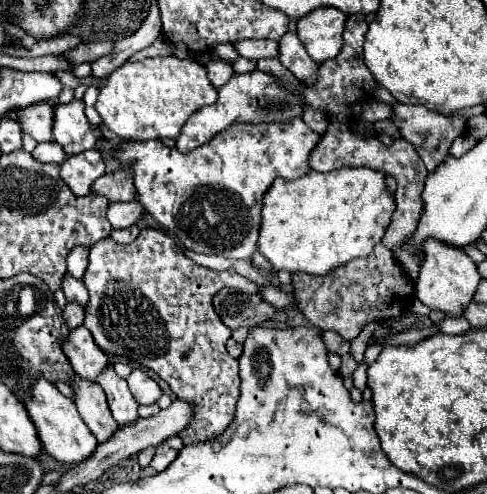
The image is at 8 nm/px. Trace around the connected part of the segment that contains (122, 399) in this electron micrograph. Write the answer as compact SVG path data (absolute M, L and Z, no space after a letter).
M108 367L98 377L98 385L104 389L112 417L120 427L126 427L138 419L138 413L136 413L138 403L132 399L132 393L128 391L128 383L122 377L118 377L112 367Z

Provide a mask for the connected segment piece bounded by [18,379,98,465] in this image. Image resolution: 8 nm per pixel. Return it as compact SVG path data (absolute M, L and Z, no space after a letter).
M38 379L38 381L34 381L32 399L28 399L26 393L22 393L18 397L24 403L30 419L34 421L44 449L54 459L58 459L60 463L76 465L76 463L84 463L96 451L98 441L94 439L92 431L82 423L82 417L78 415L78 409L74 407L74 401L70 397L64 397L52 383L48 383L46 379Z

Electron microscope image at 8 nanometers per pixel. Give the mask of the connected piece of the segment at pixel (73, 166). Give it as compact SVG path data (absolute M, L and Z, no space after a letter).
M96 149L68 157L60 165L62 179L68 183L74 195L90 193L90 185L104 175L104 159Z

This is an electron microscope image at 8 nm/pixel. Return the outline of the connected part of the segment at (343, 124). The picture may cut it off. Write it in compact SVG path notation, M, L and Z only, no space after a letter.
M358 13L358 15L350 15L346 21L346 41L342 51L332 59L320 65L318 69L318 83L314 87L304 87L304 95L306 95L306 103L310 103L314 109L320 109L326 113L328 119L328 131L322 135L320 143L316 145L316 149L310 155L310 165L314 171L334 171L340 167L370 167L376 171L382 171L390 177L396 179L397 188L395 191L396 210L394 211L389 226L382 237L382 245L388 249L408 249L412 251L420 263L424 261L424 255L412 245L412 237L414 231L418 227L418 221L422 217L422 209L424 209L424 201L422 201L422 187L426 183L426 167L422 163L422 159L418 157L414 146L401 138L395 140L390 146L386 146L376 137L358 137L350 131L350 113L348 113L348 105L356 103L358 99L370 99L376 81L372 77L372 73L368 71L368 67L364 65L362 59L362 45L364 45L364 35L368 31L368 23L366 23L366 15Z

